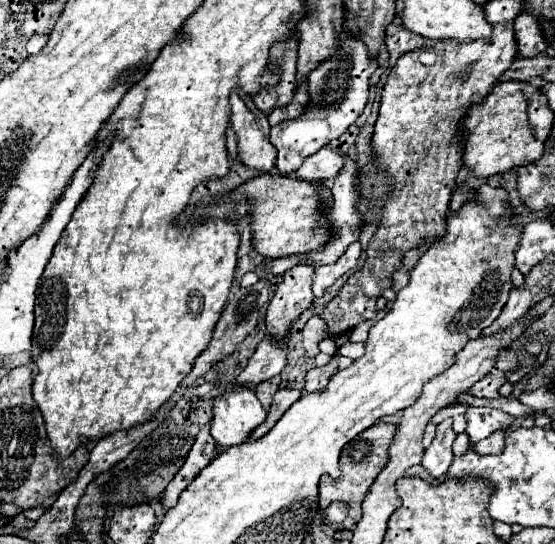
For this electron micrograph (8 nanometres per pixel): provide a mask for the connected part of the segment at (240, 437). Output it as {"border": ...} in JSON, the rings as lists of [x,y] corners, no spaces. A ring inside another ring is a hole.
{"border":[[[229,386],[227,392],[215,400],[213,412],[211,436],[217,446],[239,446],[247,442],[251,432],[267,418],[255,392],[237,386]]]}

